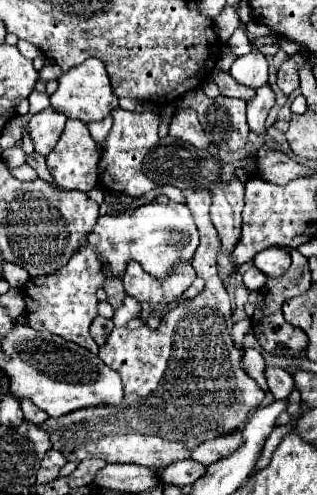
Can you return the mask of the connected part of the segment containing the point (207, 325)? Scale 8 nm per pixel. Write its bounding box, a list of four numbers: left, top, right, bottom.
[42,192,264,468]

